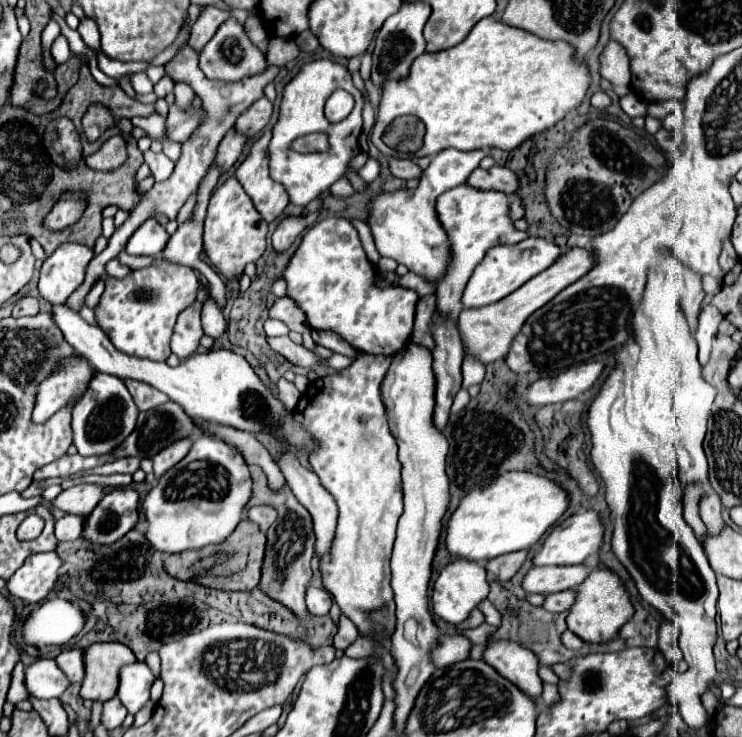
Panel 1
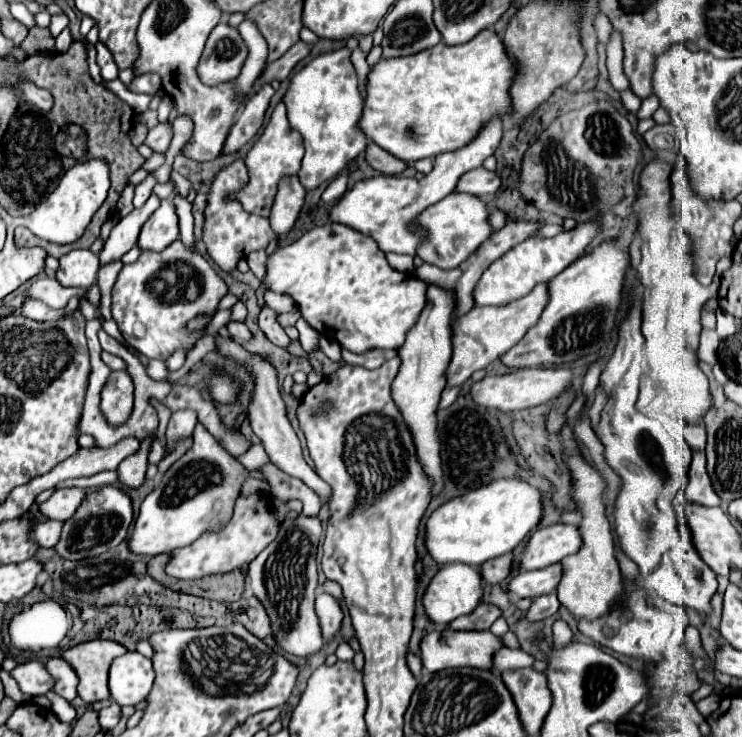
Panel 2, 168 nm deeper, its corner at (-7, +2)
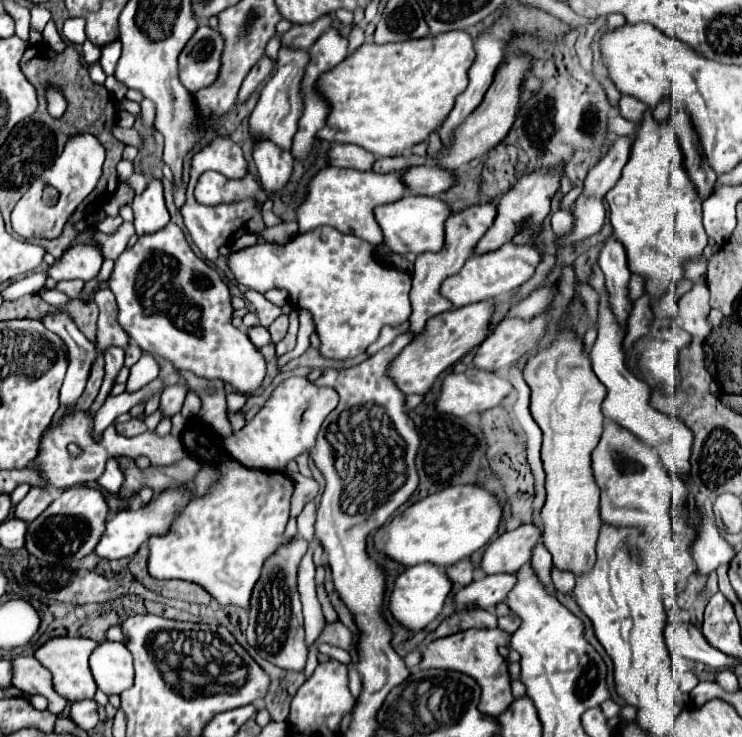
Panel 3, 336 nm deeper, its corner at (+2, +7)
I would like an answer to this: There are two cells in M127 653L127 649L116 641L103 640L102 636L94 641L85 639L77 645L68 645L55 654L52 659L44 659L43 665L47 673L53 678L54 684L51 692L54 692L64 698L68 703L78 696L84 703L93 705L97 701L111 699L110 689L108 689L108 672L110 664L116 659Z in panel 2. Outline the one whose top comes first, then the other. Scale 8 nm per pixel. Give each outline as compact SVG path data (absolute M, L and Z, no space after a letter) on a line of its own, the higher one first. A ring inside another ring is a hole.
M102 636L94 641L85 639L77 645L68 645L58 653L78 676L77 696L93 705L97 701L111 699L108 689L110 664L127 653L127 649L116 641L103 640Z
M58 654L52 659L44 659L43 665L47 673L53 678L54 684L51 692L54 692L72 704L77 697L78 676L74 669L64 661Z

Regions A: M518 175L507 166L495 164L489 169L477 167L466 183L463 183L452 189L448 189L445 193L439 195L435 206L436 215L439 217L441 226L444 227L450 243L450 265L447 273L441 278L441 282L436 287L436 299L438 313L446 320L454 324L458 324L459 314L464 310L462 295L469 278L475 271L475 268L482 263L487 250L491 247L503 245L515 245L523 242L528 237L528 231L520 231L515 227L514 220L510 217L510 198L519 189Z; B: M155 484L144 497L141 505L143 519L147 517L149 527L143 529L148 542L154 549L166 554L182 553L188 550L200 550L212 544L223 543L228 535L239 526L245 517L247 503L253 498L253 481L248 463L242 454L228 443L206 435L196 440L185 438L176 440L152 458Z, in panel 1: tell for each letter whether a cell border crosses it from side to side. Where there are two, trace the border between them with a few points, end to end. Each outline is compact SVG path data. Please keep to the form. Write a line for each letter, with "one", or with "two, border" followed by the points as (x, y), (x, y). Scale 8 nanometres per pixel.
A: two, border (466, 183), (482, 190), (500, 190), (510, 195)
B: two, border (194, 440), (187, 454), (157, 480)

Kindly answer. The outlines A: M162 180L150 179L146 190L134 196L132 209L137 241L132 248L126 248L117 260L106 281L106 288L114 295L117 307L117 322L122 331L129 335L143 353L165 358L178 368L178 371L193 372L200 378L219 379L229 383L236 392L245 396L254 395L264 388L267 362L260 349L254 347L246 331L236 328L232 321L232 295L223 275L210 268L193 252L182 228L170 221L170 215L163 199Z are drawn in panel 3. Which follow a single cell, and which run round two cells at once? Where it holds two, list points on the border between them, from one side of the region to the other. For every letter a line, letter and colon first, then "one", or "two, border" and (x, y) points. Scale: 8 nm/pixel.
A: two, border (169, 220), (163, 227), (153, 233), (139, 237)

